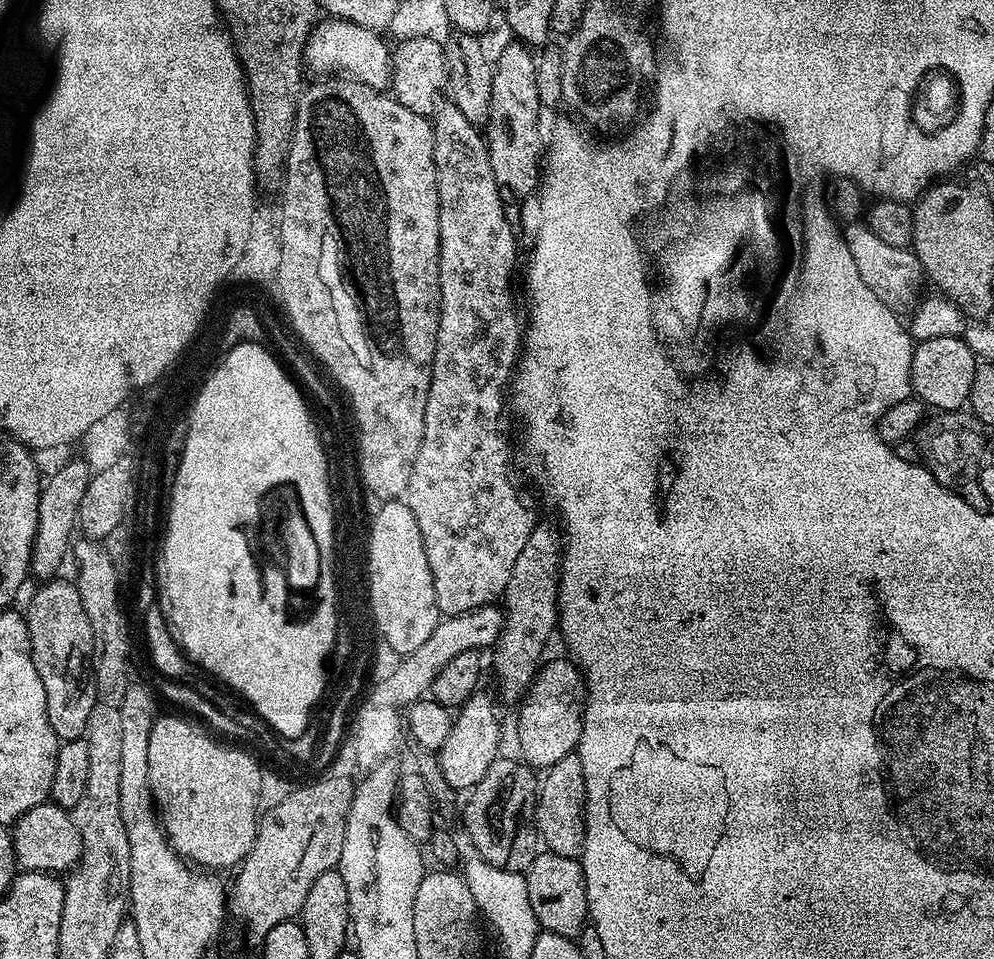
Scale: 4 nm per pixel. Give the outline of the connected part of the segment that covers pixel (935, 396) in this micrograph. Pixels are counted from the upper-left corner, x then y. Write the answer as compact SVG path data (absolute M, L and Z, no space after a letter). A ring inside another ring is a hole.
M947 336L919 341L912 350L912 391L929 409L955 412L968 404L977 367L978 357L961 337Z

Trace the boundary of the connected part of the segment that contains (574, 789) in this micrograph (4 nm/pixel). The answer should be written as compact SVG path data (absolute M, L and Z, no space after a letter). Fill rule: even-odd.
M573 754L554 762L543 773L536 797L536 831L543 847L549 852L571 860L584 852L584 803L586 802L586 778L582 774L582 762Z

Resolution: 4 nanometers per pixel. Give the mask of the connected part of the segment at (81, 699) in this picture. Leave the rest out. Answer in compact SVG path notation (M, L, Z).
M52 578L32 596L26 607L28 621L28 637L34 658L34 670L38 670L38 678L42 678L42 686L46 690L46 710L50 718L50 726L56 739L79 740L84 735L90 717L90 710L95 702L95 674L92 672L92 636L90 621L83 610L79 590L71 579Z

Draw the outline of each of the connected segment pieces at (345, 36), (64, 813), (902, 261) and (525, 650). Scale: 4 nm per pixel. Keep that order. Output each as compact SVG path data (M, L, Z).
M324 18L308 35L303 63L309 73L343 74L349 81L370 86L376 92L384 92L392 83L392 55L382 37L377 31L363 28L353 21Z
M51 802L34 806L34 810L26 810L26 814L11 825L10 831L16 863L26 872L68 874L76 867L83 852L82 838L72 820L71 811Z
M864 222L845 223L842 239L846 242L850 254L854 254L854 263L858 265L858 274L862 274L862 282L866 282L870 290L874 290L881 305L896 310L895 308L911 309L917 303L921 295L920 283L925 283L926 273L911 247L899 248L880 241L878 235Z
M538 526L530 538L526 538L526 546L522 546L514 561L514 570L510 570L510 582L502 597L504 631L496 639L491 655L500 692L512 700L519 701L527 693L528 685L536 678L538 665L545 659L544 647L552 632L554 636L557 631L561 559L561 533L557 529L555 532L552 528Z

